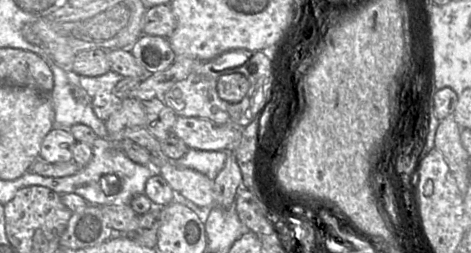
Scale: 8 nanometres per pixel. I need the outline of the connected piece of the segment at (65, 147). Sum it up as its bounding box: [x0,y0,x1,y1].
[39,129,76,163]

